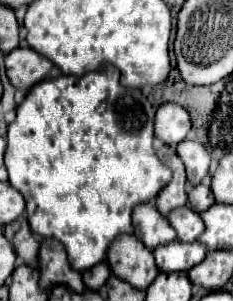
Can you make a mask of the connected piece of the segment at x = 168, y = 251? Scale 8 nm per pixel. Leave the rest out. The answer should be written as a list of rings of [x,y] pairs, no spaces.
[[[169,242],[155,248],[155,264],[161,272],[187,272],[191,266],[197,266],[207,254],[207,248],[201,242]]]

